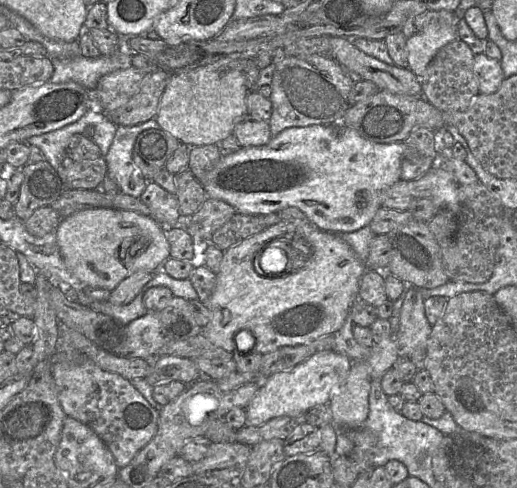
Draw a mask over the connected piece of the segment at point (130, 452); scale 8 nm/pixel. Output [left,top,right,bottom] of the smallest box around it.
[51,359,159,469]

